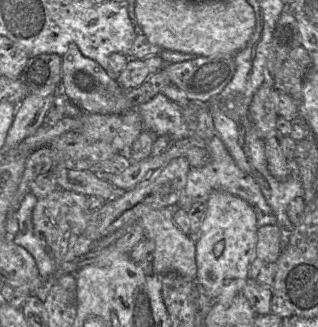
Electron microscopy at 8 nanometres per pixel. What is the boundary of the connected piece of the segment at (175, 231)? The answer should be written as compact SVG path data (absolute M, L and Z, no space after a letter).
M174 208L151 209L137 223L142 226L145 238L155 244L152 266L157 274L176 272L196 280L196 242L174 223Z

